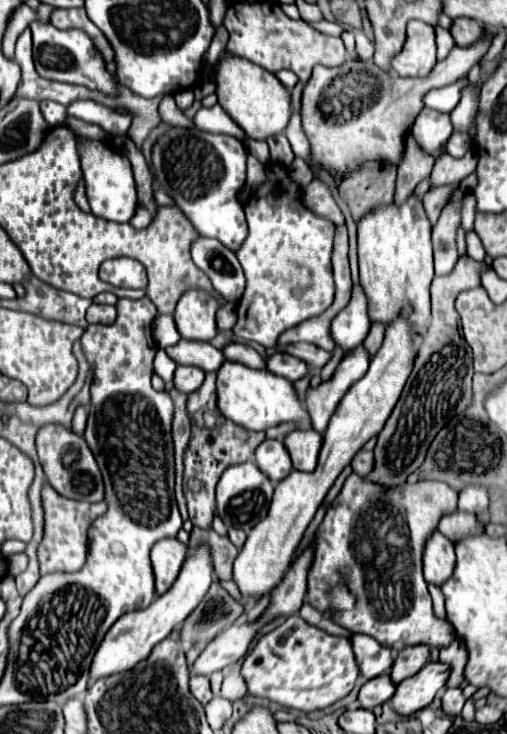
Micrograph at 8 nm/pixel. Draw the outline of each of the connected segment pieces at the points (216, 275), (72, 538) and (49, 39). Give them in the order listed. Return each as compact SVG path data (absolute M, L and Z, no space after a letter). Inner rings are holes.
M198 236L190 246L190 254L194 264L202 272L206 272L212 286L216 288L216 292L222 294L226 302L240 300L246 280L240 262L232 250L224 248L220 240Z
M48 484L42 490L42 504L44 504L44 540L38 548L38 560L40 560L40 574L52 574L52 572L76 572L84 566L84 560L88 556L88 528L92 526L92 520L98 516L104 516L108 510L108 502L88 504L88 502L76 502L60 496L56 490L52 490Z
M32 22L30 24L32 38L34 38L34 64L40 76L56 82L70 82L70 84L82 84L90 90L102 92L106 96L118 96L118 80L114 74L106 70L106 62L98 48L94 46L92 38L78 30L58 30L50 22Z

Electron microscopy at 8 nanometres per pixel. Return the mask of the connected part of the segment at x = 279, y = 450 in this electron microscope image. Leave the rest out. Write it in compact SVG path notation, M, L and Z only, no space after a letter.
M264 440L256 448L254 462L266 476L270 476L272 482L284 480L284 476L292 472L292 460L282 440Z

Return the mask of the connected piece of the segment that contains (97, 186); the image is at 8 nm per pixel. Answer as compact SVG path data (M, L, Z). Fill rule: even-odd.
M86 140L86 144L82 142L78 148L82 156L86 194L92 206L92 214L112 222L130 222L138 206L138 196L136 196L136 188L134 188L136 184L128 158L104 142L98 144L96 140Z

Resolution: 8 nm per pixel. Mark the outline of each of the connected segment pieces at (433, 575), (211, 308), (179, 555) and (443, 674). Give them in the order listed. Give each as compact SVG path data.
M434 530L424 546L424 578L428 584L440 586L448 576L452 576L456 564L454 556L454 544L440 534L440 530Z
M186 290L174 310L178 332L186 340L210 340L216 336L216 312L220 300L204 290Z
M164 538L154 544L152 548L152 566L154 566L154 578L156 578L156 594L162 596L168 592L170 584L176 580L182 562L186 558L186 546L178 542L176 538Z
M428 662L418 674L400 682L392 696L392 706L398 714L414 714L434 702L438 690L448 682L450 668L444 662Z

